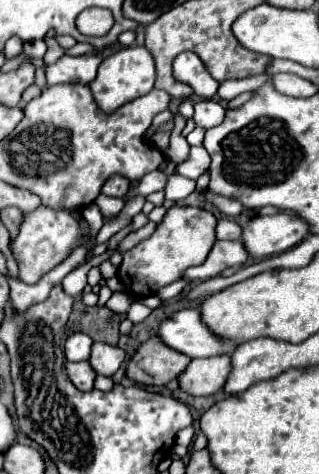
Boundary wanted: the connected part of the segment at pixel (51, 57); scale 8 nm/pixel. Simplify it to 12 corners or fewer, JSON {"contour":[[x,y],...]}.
{"contour":[[45,37],[48,50],[43,57],[45,68],[65,55],[55,37]]}

